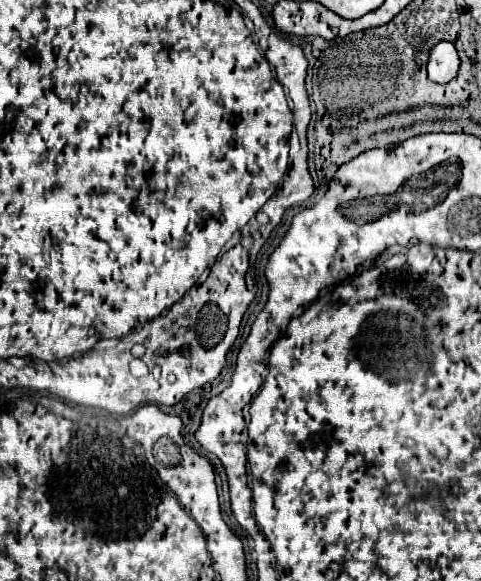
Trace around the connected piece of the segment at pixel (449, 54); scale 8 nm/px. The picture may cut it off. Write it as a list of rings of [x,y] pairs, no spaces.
[[[449,41],[437,43],[431,51],[429,65],[427,65],[429,79],[435,83],[449,83],[457,75],[457,71],[459,71],[459,55],[453,43]]]

